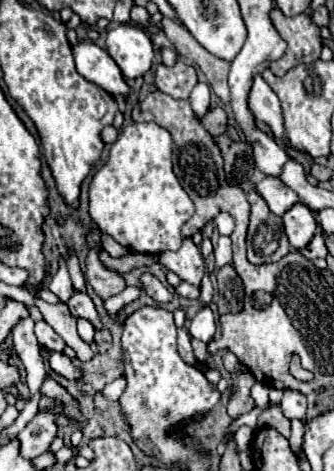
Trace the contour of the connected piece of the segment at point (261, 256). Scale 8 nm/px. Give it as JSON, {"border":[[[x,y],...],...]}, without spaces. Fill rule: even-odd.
{"border":[[[251,189],[247,197],[251,203],[247,259],[251,263],[275,263],[291,251],[283,229],[283,221],[281,217],[271,213],[269,205],[255,189]]]}

